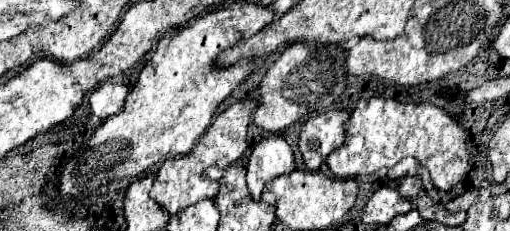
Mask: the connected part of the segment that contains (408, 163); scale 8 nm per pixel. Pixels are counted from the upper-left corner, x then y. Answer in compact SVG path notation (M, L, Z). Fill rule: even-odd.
M403 158L401 162L397 162L397 164L387 172L387 180L389 180L389 182L399 182L401 178L405 178L405 176L415 176L415 174L421 176L425 190L433 190L433 198L437 200L437 192L435 192L435 186L433 186L433 182L431 182L431 176L429 176L427 168L423 168L415 158Z

